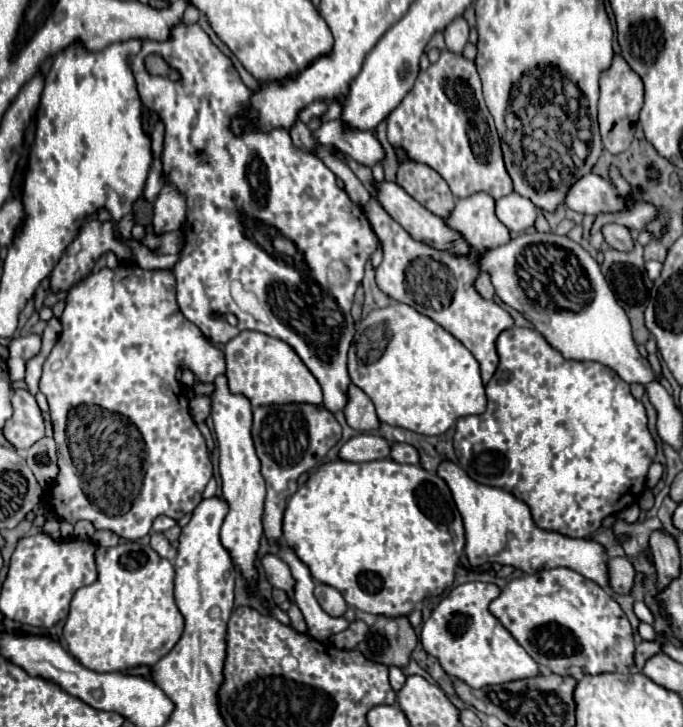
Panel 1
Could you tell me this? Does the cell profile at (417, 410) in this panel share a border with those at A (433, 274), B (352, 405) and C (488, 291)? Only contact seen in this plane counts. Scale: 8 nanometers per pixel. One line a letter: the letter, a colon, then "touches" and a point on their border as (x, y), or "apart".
A: touches (448, 332)
B: touches (368, 398)
C: apart

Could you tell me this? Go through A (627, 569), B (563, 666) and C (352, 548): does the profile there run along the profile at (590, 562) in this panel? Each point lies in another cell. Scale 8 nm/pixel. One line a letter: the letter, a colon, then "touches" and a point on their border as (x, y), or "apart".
A: touches (607, 573)
B: touches (572, 570)
C: touches (456, 508)

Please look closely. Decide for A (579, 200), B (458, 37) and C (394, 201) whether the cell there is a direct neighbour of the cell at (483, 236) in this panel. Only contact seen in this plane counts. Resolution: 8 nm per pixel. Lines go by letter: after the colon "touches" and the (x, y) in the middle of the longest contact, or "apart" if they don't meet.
A: apart
B: apart
C: touches (458, 234)

